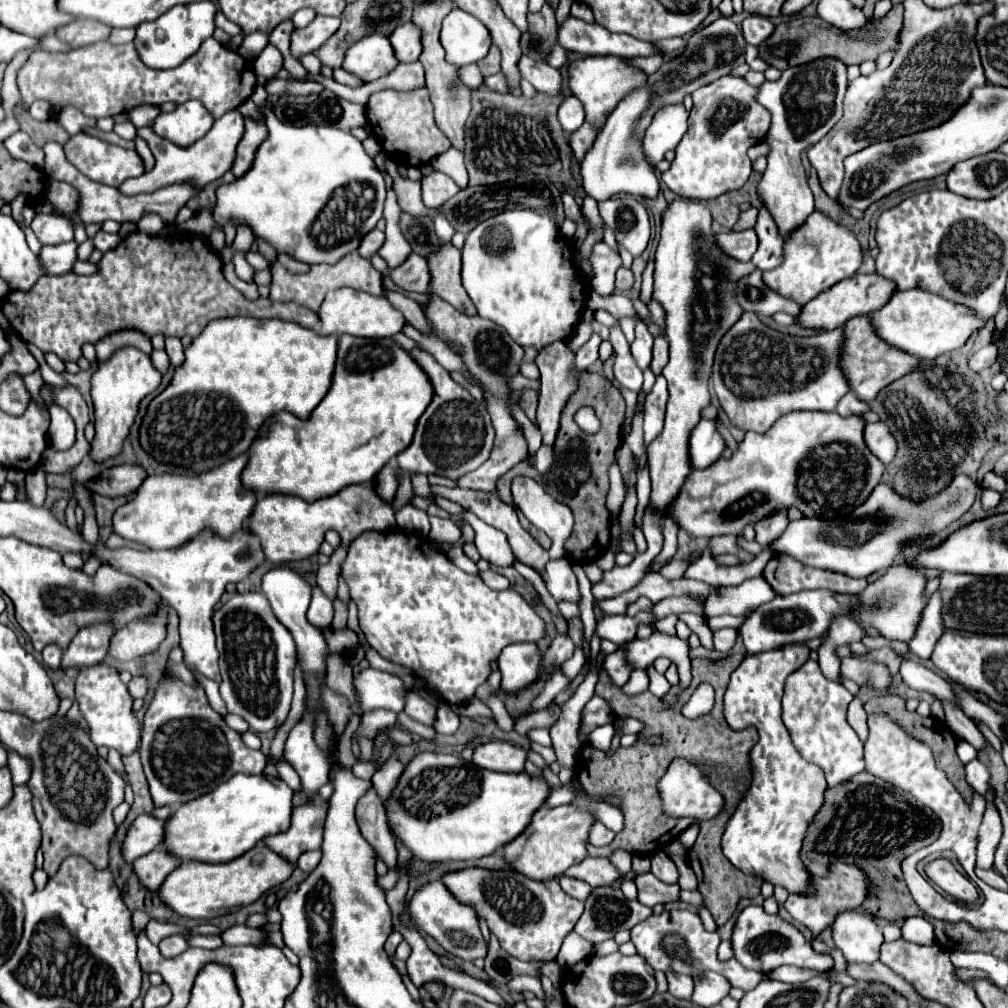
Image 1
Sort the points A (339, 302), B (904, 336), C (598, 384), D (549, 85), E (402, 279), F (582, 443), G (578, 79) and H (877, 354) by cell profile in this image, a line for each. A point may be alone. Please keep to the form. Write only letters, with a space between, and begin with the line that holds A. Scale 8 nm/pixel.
A
B
C F
D
E
G
H

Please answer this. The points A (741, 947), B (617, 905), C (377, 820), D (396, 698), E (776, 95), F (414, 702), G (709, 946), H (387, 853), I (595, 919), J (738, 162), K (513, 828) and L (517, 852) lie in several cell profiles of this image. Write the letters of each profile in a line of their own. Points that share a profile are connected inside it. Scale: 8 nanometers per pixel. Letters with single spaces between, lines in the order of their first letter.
A
B I
C H
D
E
F
G
J
K
L

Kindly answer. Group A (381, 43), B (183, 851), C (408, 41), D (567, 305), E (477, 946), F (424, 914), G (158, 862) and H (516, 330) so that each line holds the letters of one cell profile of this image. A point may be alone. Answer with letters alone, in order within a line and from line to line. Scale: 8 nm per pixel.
A
B
C
D H
E F
G

